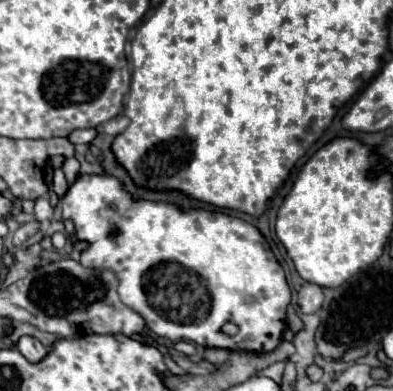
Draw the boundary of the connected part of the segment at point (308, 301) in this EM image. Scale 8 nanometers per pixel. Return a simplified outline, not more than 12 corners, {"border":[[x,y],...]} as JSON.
{"border":[[315,283],[299,289],[301,313],[317,313],[323,305],[323,289]]}

